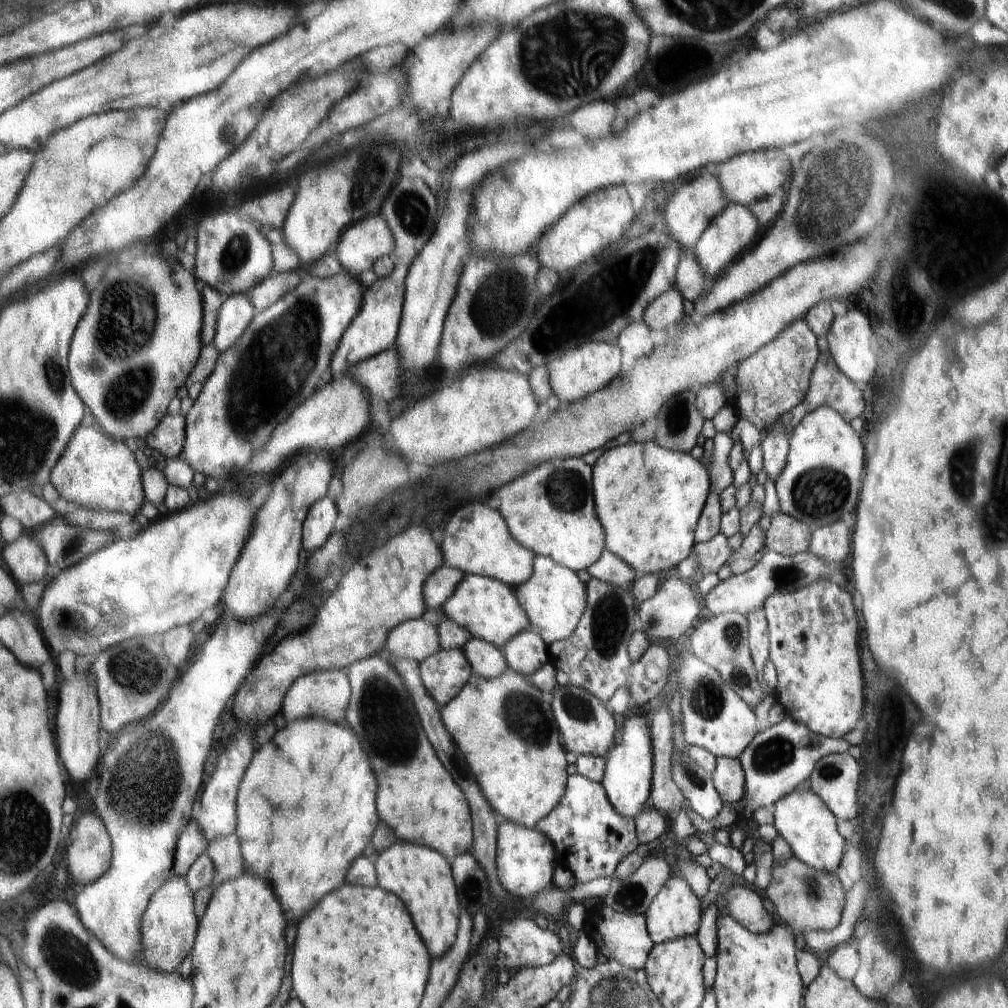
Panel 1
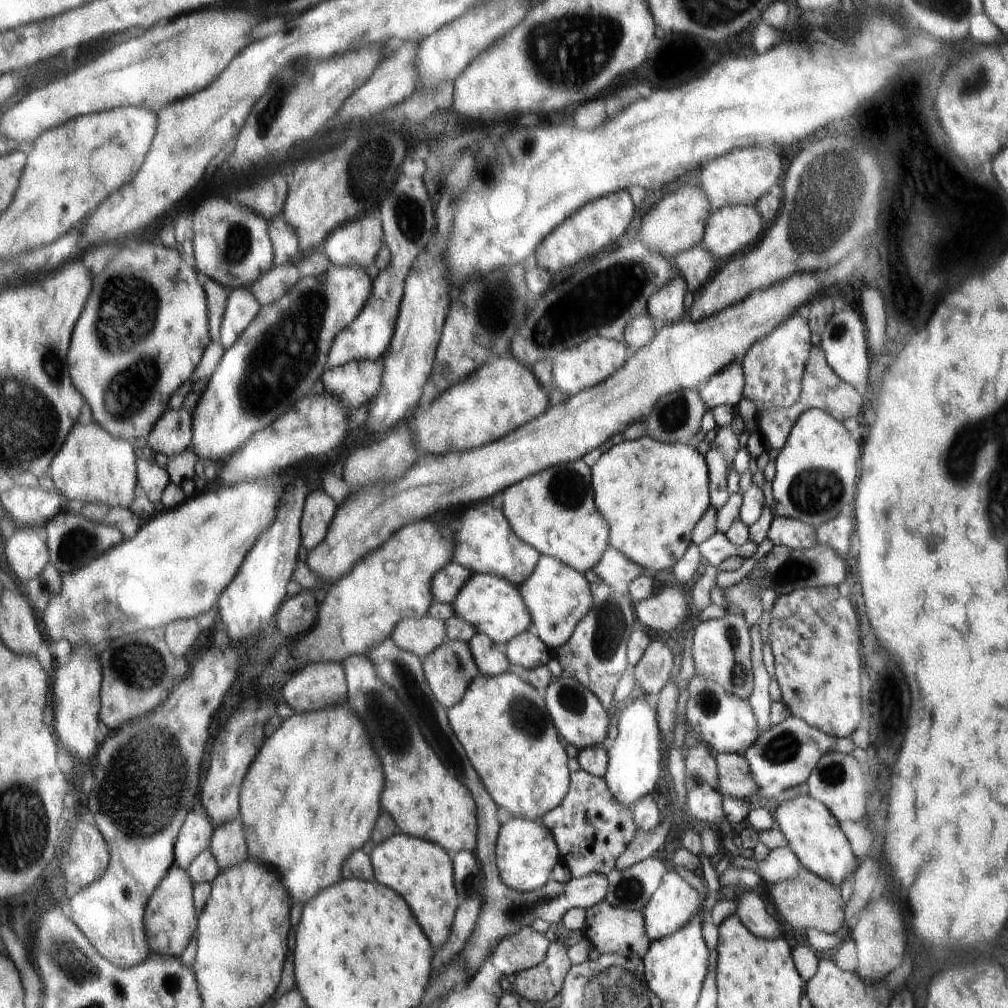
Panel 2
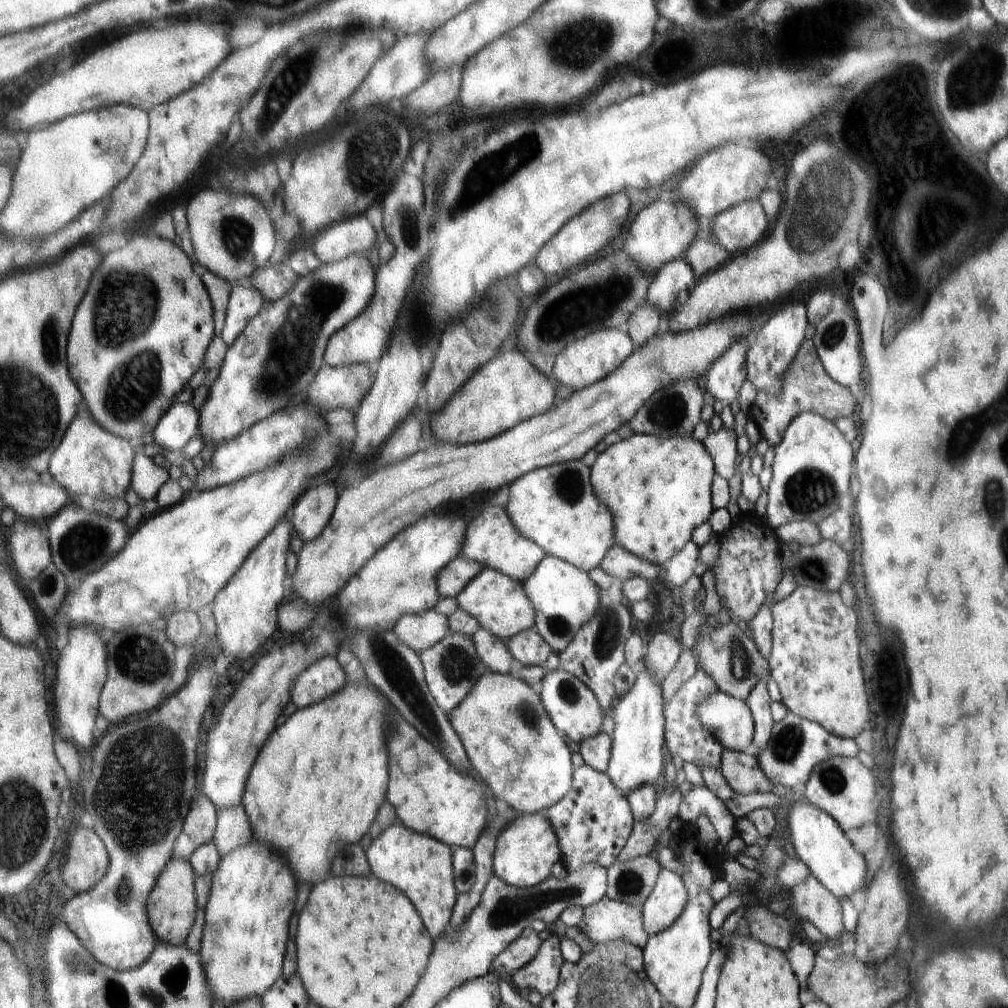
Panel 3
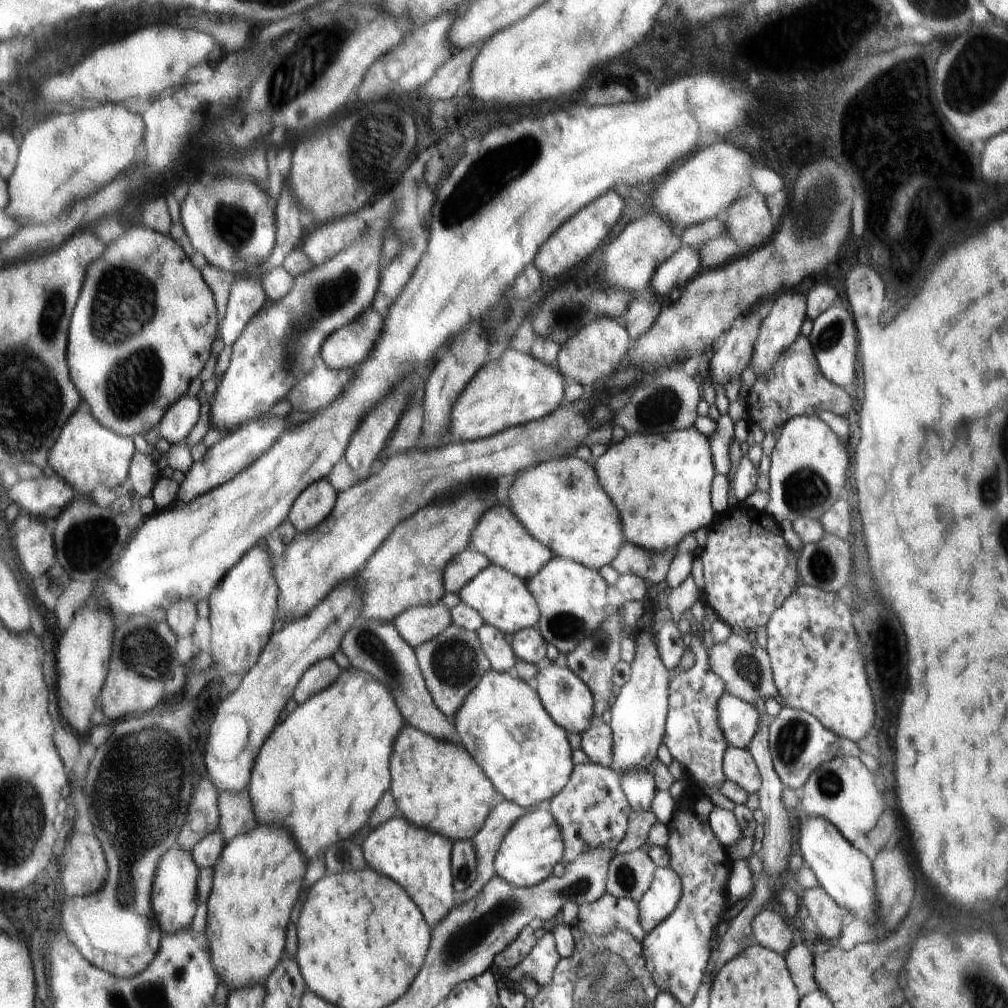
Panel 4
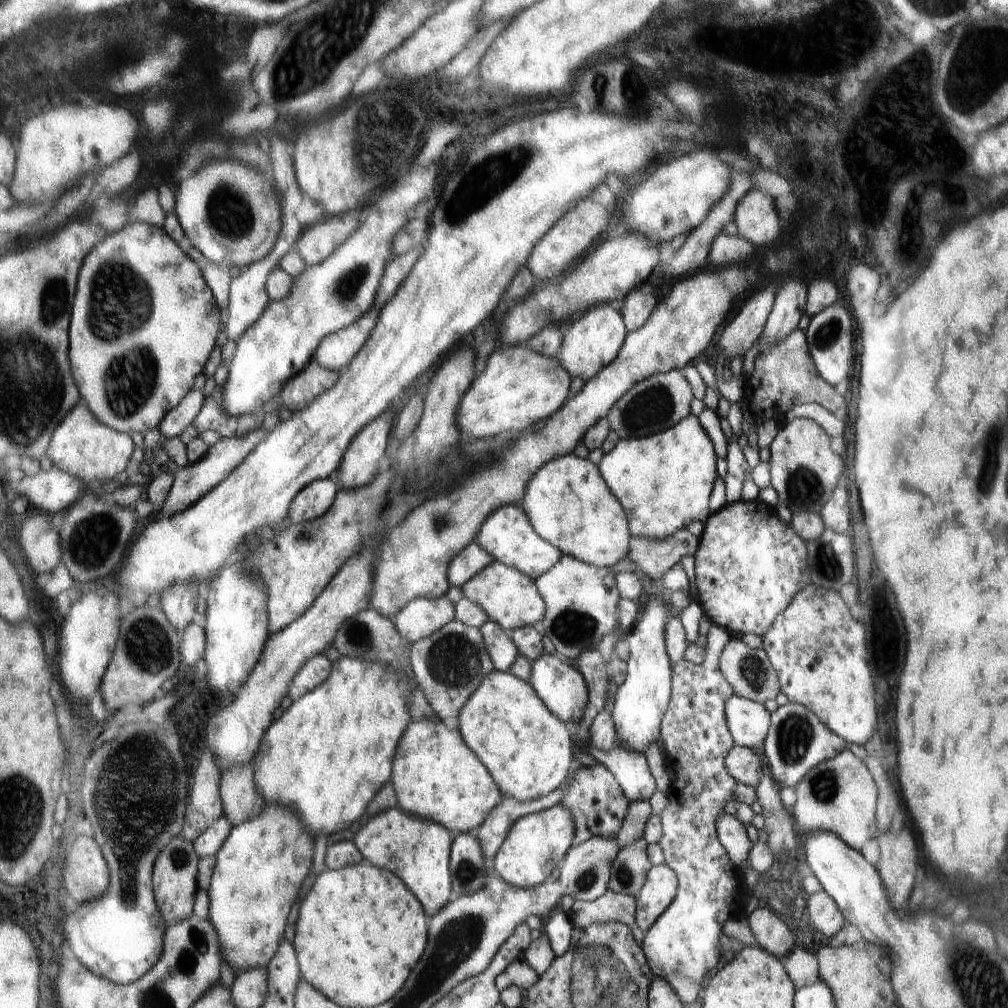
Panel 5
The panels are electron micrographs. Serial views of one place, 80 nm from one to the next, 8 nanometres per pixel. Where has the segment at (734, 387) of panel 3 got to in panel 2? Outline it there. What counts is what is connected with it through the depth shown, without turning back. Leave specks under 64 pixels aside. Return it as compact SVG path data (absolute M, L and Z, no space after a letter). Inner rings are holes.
M742 360L734 361L728 369L714 375L698 389L707 410L723 404L738 405L743 397L745 374Z

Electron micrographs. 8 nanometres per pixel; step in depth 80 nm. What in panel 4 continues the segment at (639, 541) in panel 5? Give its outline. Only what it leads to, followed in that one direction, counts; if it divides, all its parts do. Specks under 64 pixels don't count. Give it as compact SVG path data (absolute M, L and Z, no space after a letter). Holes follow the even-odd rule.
M625 543L609 565L619 575L638 575L649 585L658 584L667 575L674 553L675 550L663 553L645 551L633 544Z

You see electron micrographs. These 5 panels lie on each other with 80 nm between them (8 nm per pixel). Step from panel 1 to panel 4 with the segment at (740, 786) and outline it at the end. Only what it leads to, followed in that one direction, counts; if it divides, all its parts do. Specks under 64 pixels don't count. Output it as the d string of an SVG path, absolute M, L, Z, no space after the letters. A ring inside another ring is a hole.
M729 746L724 756L724 771L726 779L741 786L750 795L761 789L761 773L748 749Z

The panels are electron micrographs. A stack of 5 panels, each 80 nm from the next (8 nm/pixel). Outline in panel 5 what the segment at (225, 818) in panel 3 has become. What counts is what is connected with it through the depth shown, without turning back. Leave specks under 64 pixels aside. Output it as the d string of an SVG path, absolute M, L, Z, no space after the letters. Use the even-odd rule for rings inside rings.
M252 762L241 767L224 770L220 781L220 794L223 815L232 827L241 825L246 820L258 818L264 808L264 802L254 782Z

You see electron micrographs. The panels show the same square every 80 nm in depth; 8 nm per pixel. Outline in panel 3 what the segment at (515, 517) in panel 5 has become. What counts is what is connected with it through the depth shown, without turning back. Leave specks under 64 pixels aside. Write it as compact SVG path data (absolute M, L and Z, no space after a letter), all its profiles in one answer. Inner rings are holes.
M484 504L480 512L472 518L472 522L470 520L467 522L461 556L466 560L477 562L482 568L501 571L510 578L525 582L548 555L541 546L521 534L504 507Z

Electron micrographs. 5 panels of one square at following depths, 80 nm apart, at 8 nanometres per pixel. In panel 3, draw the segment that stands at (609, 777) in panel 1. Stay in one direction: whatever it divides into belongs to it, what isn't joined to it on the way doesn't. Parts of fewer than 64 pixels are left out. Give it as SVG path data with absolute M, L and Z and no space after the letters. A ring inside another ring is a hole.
M645 667L636 676L634 686L616 698L610 712L614 720L614 736L606 773L626 796L644 785L654 784L665 769L665 715L661 683Z

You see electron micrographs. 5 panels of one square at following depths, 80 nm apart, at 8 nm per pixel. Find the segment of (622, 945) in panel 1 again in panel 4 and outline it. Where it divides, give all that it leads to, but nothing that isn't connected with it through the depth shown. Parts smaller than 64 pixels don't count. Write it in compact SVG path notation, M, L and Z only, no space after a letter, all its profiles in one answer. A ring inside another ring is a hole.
M608 893L596 902L579 905L576 918L575 925L591 935L607 935L620 929L628 931L640 944L646 935L639 921L638 903Z

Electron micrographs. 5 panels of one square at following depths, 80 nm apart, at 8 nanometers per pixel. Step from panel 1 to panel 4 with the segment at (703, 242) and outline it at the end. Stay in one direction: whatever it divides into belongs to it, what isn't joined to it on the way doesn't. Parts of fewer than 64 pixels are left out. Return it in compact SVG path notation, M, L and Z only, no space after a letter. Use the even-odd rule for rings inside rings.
M757 191L742 194L719 223L726 227L726 235L748 252L770 238L774 230L765 196Z

